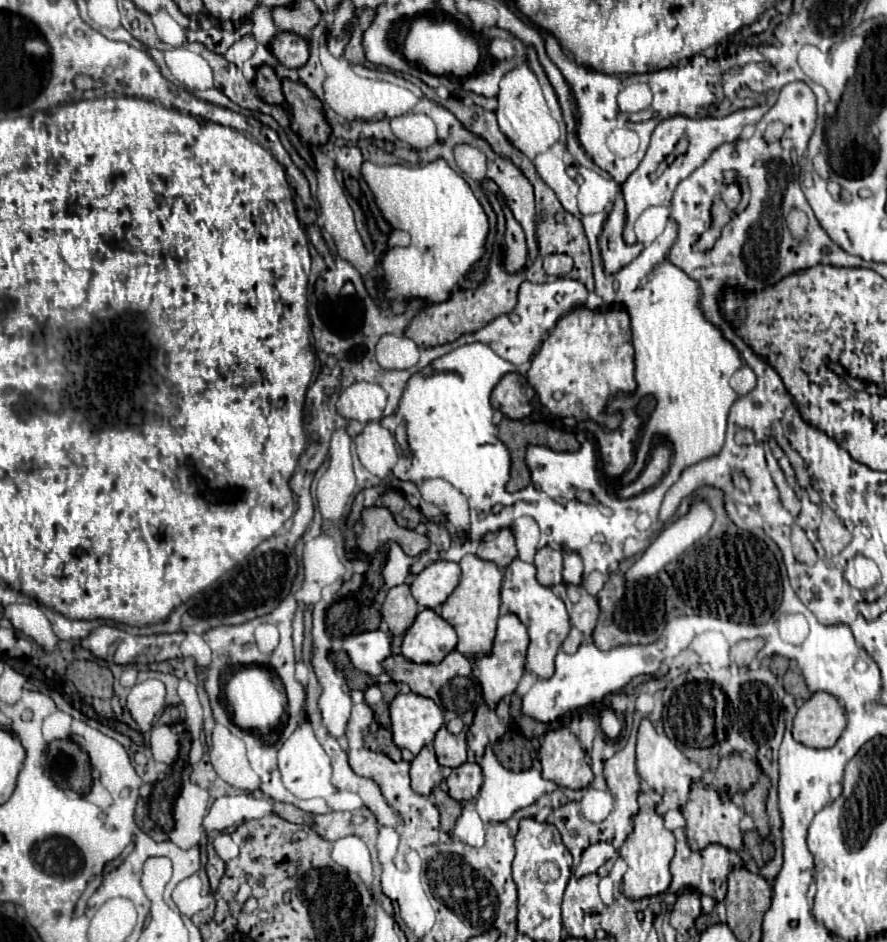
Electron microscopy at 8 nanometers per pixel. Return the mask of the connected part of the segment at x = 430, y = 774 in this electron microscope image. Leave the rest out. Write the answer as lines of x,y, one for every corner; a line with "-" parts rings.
422,748
422,752
414,756
414,760
410,762
410,778
412,790
420,796
432,794
432,790
444,782
442,768
432,748

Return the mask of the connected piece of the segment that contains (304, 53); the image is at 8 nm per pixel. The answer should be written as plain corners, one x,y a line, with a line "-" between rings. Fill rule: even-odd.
280,32
274,36
270,50
274,58
286,68
302,68
310,58
310,46
302,36
294,36
292,32

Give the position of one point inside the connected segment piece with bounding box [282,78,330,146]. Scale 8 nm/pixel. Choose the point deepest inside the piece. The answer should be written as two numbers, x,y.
308,119

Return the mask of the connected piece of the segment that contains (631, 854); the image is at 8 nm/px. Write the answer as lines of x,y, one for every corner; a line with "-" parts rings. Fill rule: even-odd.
642,792
638,796
638,804
640,804
640,812
634,818
634,832
628,836
626,844
620,848
620,856
628,864
628,870
622,880
622,890
624,890
624,896
630,900
658,896
668,890
668,886
672,882
670,860
674,856
674,846
676,846
674,834
664,828
662,816
656,814
660,796
656,792

